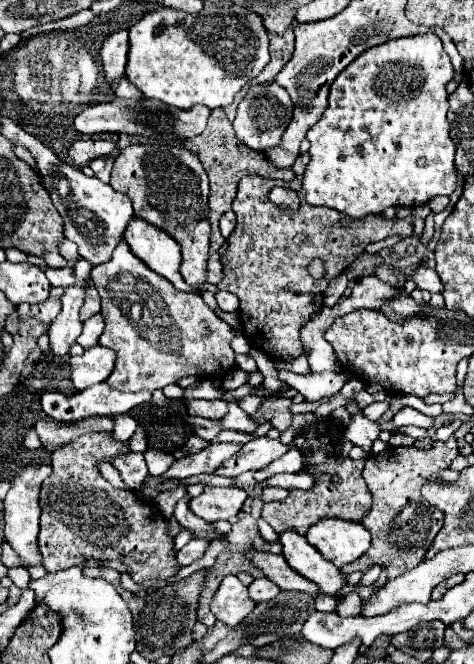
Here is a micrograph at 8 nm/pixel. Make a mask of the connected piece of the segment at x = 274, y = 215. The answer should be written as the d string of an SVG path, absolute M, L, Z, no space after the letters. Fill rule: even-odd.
M301 154L293 164L295 178L291 182L265 180L265 178L259 178L259 176L245 176L239 182L239 190L237 190L237 196L235 196L235 202L233 202L233 212L237 214L237 226L235 226L233 234L229 236L227 252L221 256L221 262L225 266L225 270L223 270L225 276L219 282L219 290L233 292L239 298L239 302L241 302L239 314L241 314L245 338L249 340L249 344L253 348L263 350L273 360L275 358L297 358L297 354L303 354L303 346L301 346L301 340L299 340L301 326L307 324L307 320L315 312L321 310L323 290L327 288L329 280L335 278L337 274L341 274L367 244L381 242L381 240L387 240L391 236L409 238L413 234L414 215L409 220L401 220L401 218L387 220L383 214L381 216L363 216L365 220L351 220L349 216L343 216L339 212L335 212L333 208L311 206L303 200L301 200L301 208L297 212L283 212L283 210L275 208L267 198L271 188L273 186L285 186L285 188L291 188L291 190L299 192L305 166L307 166L307 154ZM315 258L323 260L323 264L325 264L325 276L319 278L319 280L313 278L307 270L307 266Z

